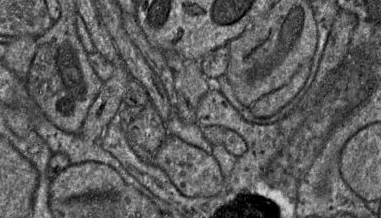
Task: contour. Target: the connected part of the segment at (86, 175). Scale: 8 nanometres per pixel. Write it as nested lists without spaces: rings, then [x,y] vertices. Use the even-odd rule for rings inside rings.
[[[98,162],[70,164],[50,183],[50,200],[65,201],[75,197],[116,194],[126,187],[110,166]]]

